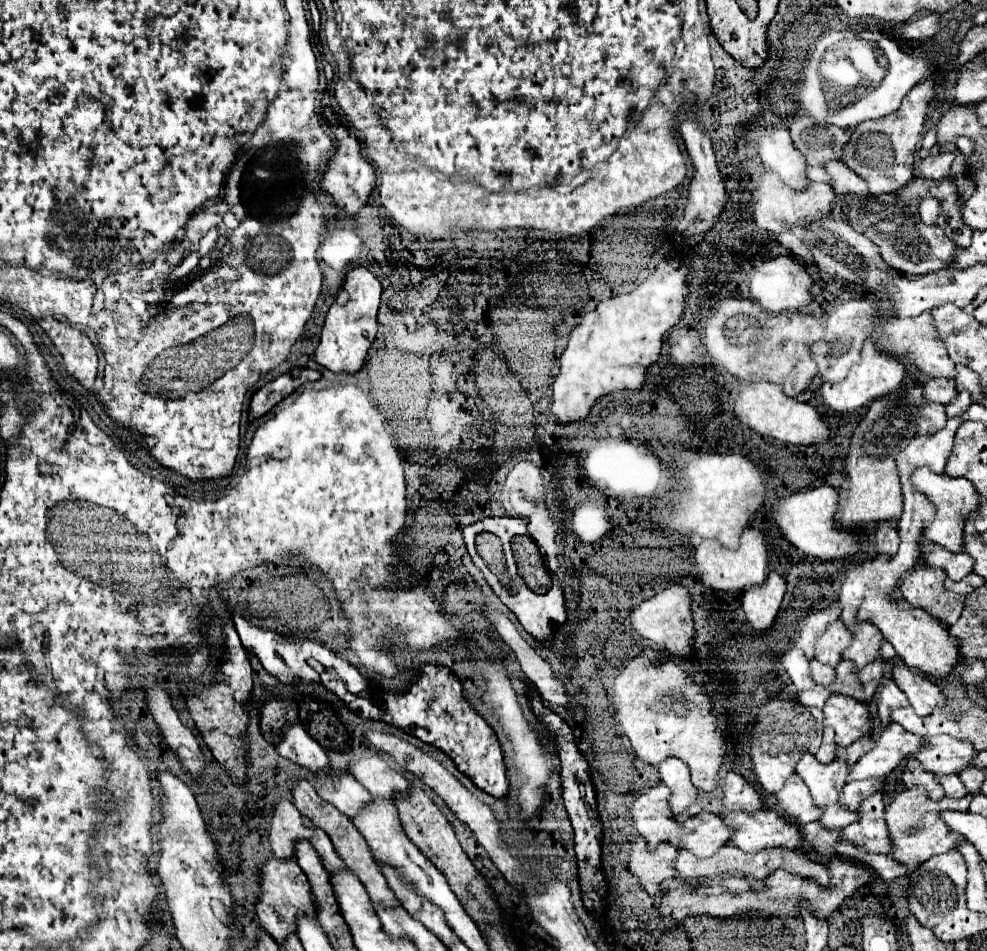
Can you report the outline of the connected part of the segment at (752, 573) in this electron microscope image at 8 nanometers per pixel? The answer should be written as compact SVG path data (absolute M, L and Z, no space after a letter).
M746 529L740 537L740 547L736 551L724 549L716 541L702 541L694 549L694 557L696 557L696 567L700 571L698 575L700 583L712 591L740 591L764 583L768 575L768 553L764 537L758 529Z

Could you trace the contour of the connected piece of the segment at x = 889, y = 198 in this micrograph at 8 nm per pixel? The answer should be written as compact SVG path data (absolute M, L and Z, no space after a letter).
M828 161L824 165L830 175L830 185L836 191L832 217L844 219L854 231L868 235L868 239L880 249L880 257L902 275L926 275L930 271L944 269L952 261L952 251L956 251L956 243L952 243L940 227L928 227L922 223L914 205L904 205L896 199L894 193L872 195L866 189L866 183L850 171L842 161Z

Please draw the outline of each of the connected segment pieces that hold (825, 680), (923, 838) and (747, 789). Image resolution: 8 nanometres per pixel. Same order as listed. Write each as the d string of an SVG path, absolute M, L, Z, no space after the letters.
M816 659L810 661L810 675L812 679L818 683L818 685L830 685L834 681L834 667L830 665L824 665L824 663L818 663Z
M912 787L912 789L906 789L906 791L894 795L894 799L886 805L884 817L886 817L886 825L888 825L888 833L890 833L890 843L892 843L890 857L906 867L906 875L910 875L920 863L924 863L932 855L946 853L946 851L954 849L960 841L964 841L964 837L960 837L952 829L942 827L944 823L940 821L938 811L944 811L944 809L966 811L968 797L962 797L962 799L942 797L940 801L930 801L930 799L926 799L924 787Z
M728 773L722 783L722 805L730 811L742 809L742 811L758 811L762 807L760 795L748 785L744 777L738 773Z

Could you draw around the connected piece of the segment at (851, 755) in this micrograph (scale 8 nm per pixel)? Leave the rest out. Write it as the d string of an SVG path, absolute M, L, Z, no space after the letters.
M864 735L864 737L856 739L848 747L836 747L836 759L844 759L846 765L852 767L852 763L856 763L856 759L860 759L860 755L864 751L868 751L870 745L872 745L872 737L870 735Z

